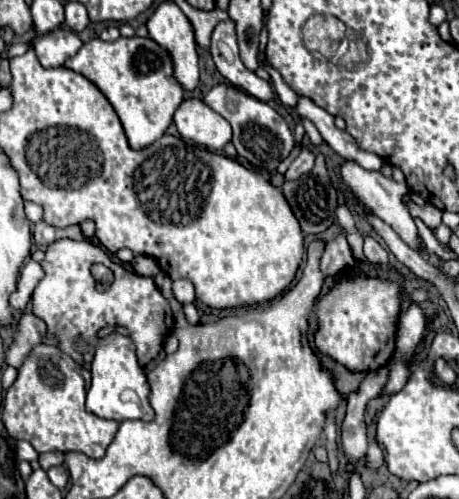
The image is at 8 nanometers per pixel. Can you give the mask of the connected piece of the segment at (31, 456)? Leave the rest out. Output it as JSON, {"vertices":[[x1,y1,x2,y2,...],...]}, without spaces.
{"vertices":[[18,441,18,443,16,443,16,453,18,453,18,459,24,459,24,461,34,461,34,459,38,459,36,449,34,449,28,441]]}

